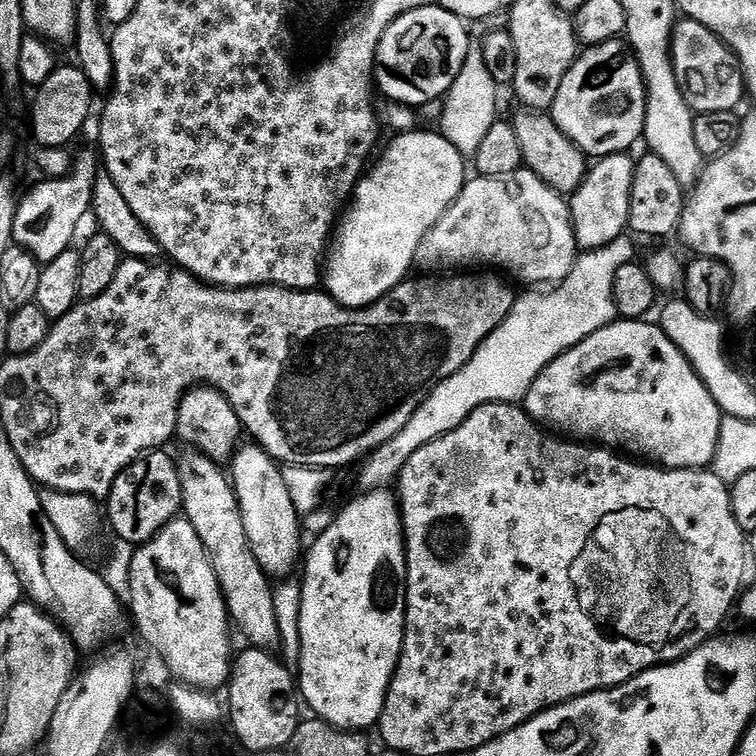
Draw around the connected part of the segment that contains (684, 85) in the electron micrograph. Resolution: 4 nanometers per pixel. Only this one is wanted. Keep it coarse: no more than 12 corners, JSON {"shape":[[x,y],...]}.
{"shape":[[706,26],[672,34],[678,86],[696,114],[746,96],[740,61]]}

